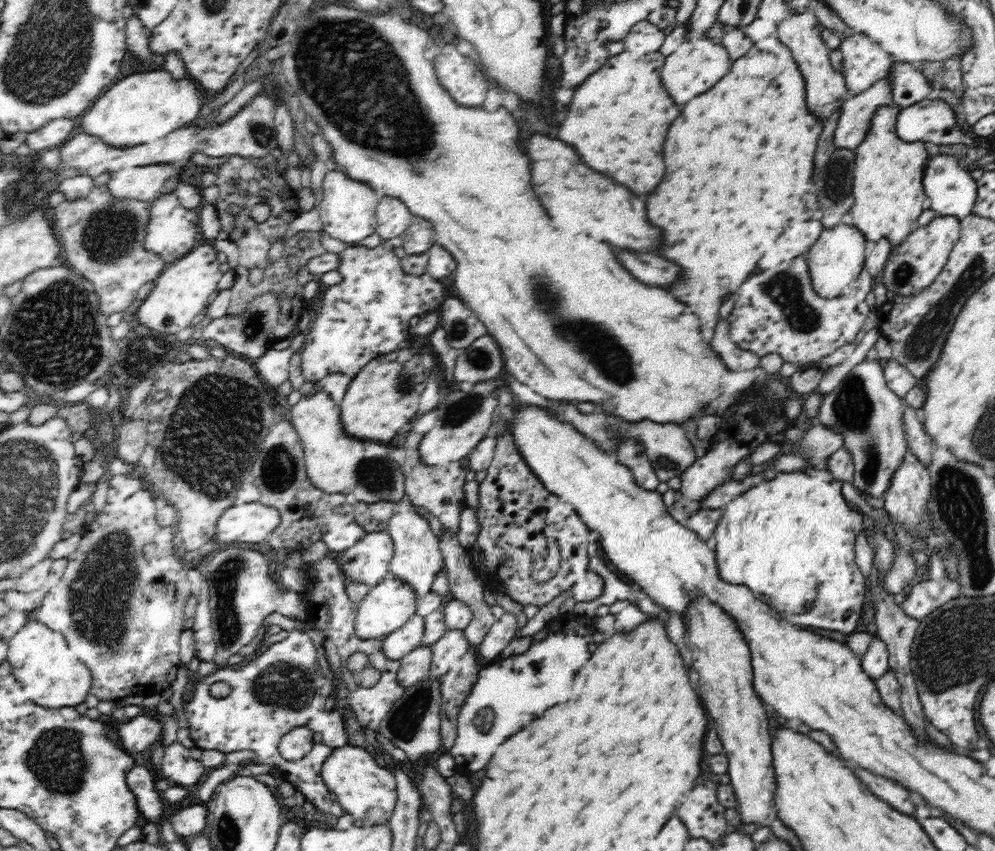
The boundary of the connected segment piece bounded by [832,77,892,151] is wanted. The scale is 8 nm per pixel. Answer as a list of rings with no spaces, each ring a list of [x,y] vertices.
[[[886,77],[865,91],[846,99],[841,106],[840,118],[832,136],[834,147],[856,150],[860,143],[864,142],[878,109],[892,103],[890,85]]]

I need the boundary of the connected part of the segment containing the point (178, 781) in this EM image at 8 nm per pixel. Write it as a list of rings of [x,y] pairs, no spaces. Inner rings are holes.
[[[176,741],[167,746],[164,752],[161,771],[169,784],[189,788],[192,784],[200,784],[200,776],[208,772],[199,760],[192,758],[190,750]]]

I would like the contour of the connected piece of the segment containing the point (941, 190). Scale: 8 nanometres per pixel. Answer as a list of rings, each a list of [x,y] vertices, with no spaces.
[[[942,153],[928,156],[924,164],[922,186],[928,200],[927,207],[937,216],[951,216],[962,220],[972,213],[974,202],[976,202],[976,192],[978,192],[976,181],[970,177],[969,170],[960,167],[954,155]]]

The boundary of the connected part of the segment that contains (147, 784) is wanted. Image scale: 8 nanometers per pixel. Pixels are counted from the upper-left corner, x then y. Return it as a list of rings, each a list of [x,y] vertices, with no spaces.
[[[136,765],[127,772],[126,781],[128,789],[136,796],[139,813],[142,813],[148,822],[160,824],[164,816],[162,793],[155,788],[154,774],[151,770]]]

